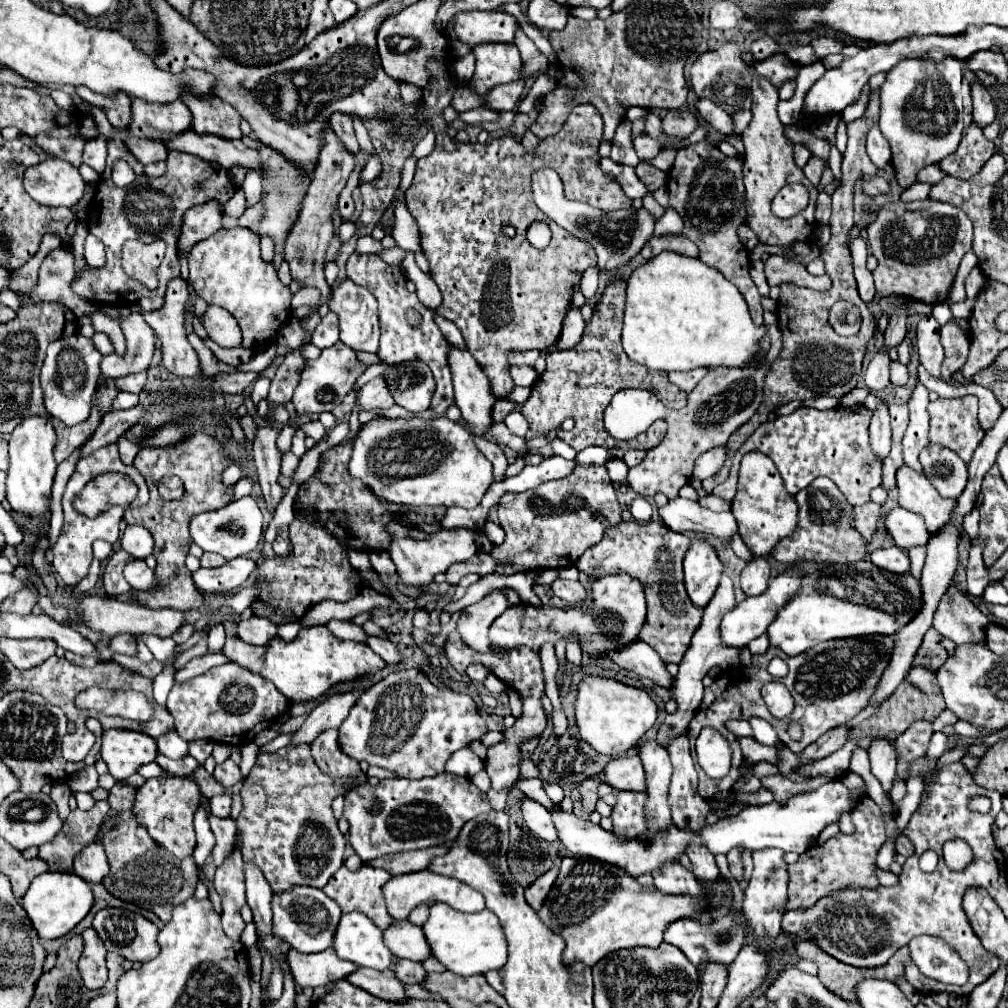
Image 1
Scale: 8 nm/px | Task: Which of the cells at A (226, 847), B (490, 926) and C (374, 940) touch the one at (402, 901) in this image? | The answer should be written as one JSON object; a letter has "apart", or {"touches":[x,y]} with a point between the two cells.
{"A":"apart","B":{"touches":[455,908]},"C":"apart"}

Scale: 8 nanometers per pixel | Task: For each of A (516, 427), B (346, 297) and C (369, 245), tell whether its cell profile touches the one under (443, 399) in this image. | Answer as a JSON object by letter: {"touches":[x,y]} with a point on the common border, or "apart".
{"A":"apart","B":{"touches":[376,308]},"C":{"touches":[366,253]}}

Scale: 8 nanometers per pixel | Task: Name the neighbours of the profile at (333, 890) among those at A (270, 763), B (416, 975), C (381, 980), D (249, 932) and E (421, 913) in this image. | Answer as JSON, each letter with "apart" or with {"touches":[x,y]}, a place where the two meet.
{"A":{"touches":[331,877]},"B":"apart","C":"apart","D":"apart","E":"apart"}

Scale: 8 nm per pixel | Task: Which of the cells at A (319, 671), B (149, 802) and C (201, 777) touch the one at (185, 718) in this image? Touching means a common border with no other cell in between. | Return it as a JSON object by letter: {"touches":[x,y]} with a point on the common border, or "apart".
{"A":{"touches":[264,678]},"B":"apart","C":"apart"}

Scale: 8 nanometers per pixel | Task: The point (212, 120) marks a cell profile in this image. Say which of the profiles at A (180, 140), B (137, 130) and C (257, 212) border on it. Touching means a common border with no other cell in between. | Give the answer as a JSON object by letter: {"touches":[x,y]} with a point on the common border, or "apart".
{"A":{"touches":[214,134]},"B":{"touches":[189,110]},"C":"apart"}

